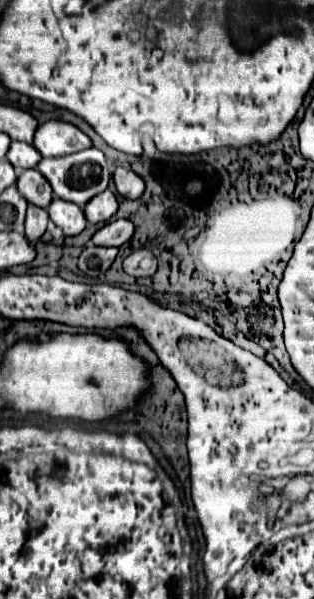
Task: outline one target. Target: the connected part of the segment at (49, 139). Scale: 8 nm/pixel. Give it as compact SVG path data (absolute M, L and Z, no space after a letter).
M46 121L38 127L34 135L34 147L44 157L58 157L90 149L90 137L72 123L66 121Z

